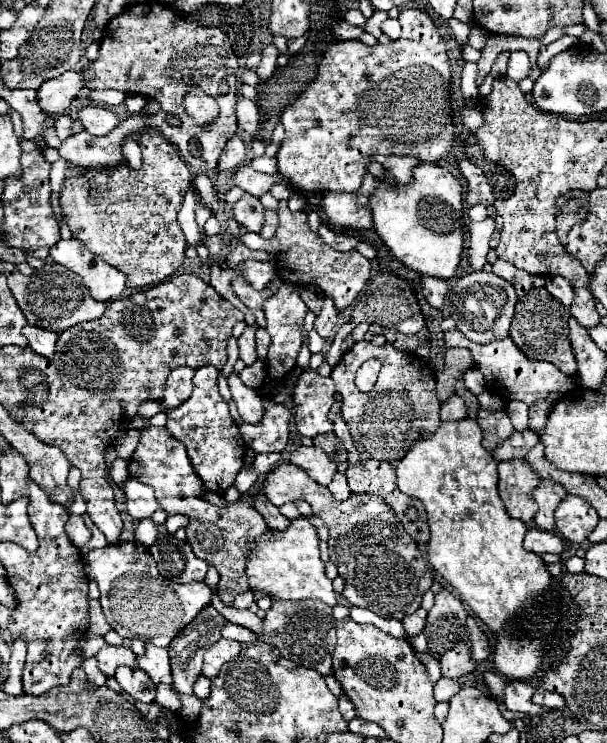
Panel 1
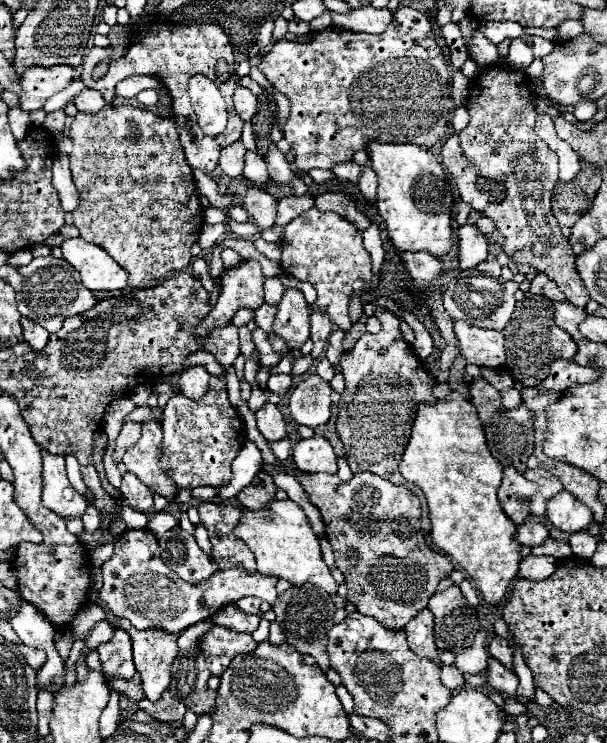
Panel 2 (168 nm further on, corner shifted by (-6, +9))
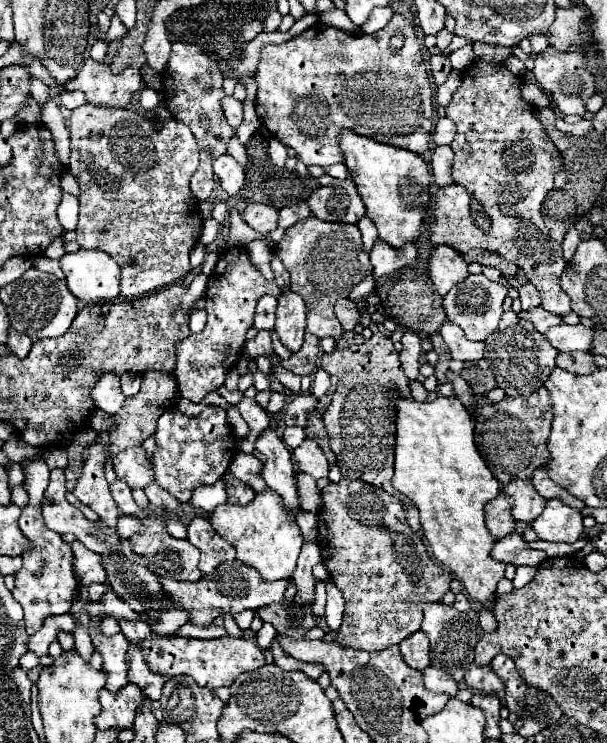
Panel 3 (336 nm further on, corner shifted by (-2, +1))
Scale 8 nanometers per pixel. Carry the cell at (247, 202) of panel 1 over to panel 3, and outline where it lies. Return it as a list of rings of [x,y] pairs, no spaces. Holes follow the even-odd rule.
[[[248,204],[242,212],[242,218],[248,226],[262,234],[272,232],[278,226],[278,210],[268,204]]]

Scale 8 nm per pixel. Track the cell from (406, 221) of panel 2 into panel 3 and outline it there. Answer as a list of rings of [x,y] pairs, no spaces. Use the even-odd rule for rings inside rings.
[[[340,132],[340,148],[346,156],[346,166],[366,204],[368,218],[376,224],[380,240],[392,248],[402,248],[406,242],[422,238],[422,226],[430,208],[430,172],[422,156],[368,140],[354,132]]]

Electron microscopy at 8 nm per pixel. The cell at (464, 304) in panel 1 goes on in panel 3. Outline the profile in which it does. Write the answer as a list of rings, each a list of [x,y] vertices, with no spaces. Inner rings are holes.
[[[470,274],[464,282],[456,284],[446,296],[444,296],[444,312],[450,322],[458,324],[468,340],[486,340],[500,322],[502,316],[502,302],[508,296],[508,290],[498,284],[488,280],[484,274]]]

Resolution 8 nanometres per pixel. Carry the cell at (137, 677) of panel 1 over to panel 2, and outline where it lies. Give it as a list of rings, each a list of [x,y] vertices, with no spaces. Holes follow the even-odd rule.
[[[132,676],[130,680],[122,680],[122,678],[116,678],[108,684],[112,690],[116,690],[118,694],[126,696],[128,700],[134,700],[134,702],[140,702],[144,698],[142,694],[142,684],[140,684],[140,676]]]

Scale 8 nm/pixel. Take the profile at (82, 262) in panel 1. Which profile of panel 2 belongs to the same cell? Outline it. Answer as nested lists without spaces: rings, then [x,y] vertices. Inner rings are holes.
[[[70,238],[62,244],[62,256],[80,274],[82,284],[92,292],[122,290],[126,286],[126,270],[96,244],[82,238]]]

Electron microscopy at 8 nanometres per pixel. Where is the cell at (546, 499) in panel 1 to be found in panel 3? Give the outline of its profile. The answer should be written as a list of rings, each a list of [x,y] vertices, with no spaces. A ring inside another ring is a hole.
[[[512,480],[504,486],[504,492],[508,496],[514,496],[512,516],[518,522],[530,524],[534,518],[538,518],[546,506],[546,498],[540,496],[530,480]]]

